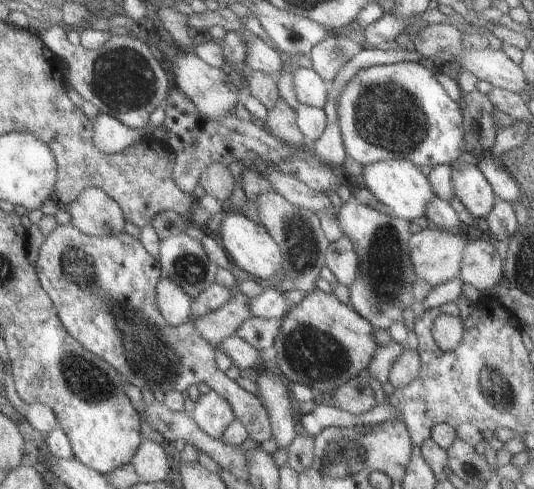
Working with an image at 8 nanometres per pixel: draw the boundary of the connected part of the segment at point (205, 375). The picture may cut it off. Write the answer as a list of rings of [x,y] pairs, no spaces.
[[[58,224],[47,235],[38,252],[39,257],[34,267],[38,283],[49,295],[66,333],[77,344],[103,359],[142,391],[147,388],[153,392],[160,390],[164,394],[172,390],[185,393],[189,386],[205,383],[211,391],[229,403],[235,418],[247,429],[249,437],[255,443],[260,445],[272,437],[270,420],[264,405],[255,395],[239,387],[235,380],[228,379],[214,365],[215,348],[211,348],[197,334],[189,321],[174,327],[164,323],[155,302],[156,288],[162,279],[162,272],[156,259],[143,248],[139,239],[128,235],[124,230],[117,234],[93,236],[82,233],[72,224]]]

